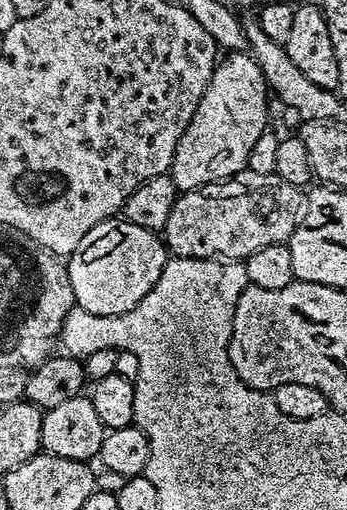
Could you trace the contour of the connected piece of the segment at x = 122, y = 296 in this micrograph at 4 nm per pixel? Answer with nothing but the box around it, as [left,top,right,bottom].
[65,218,167,316]

